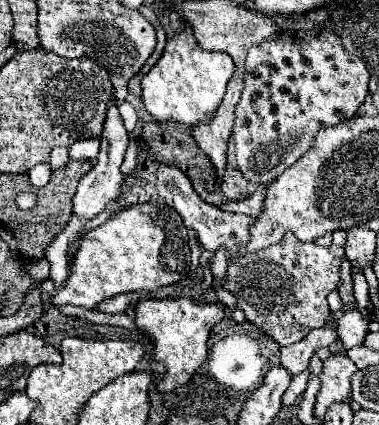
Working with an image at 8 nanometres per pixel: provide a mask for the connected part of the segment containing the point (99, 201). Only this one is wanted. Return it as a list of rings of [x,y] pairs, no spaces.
[[[113,98],[107,102],[107,118],[105,118],[103,132],[101,132],[99,138],[101,138],[101,150],[97,154],[97,164],[81,178],[81,182],[77,186],[77,194],[73,196],[73,216],[83,218],[83,220],[91,220],[99,212],[103,212],[121,194],[123,174],[121,174],[119,166],[121,166],[123,156],[125,156],[125,150],[129,146],[129,136],[127,136],[127,130],[123,126],[123,118],[119,114],[117,102]]]

